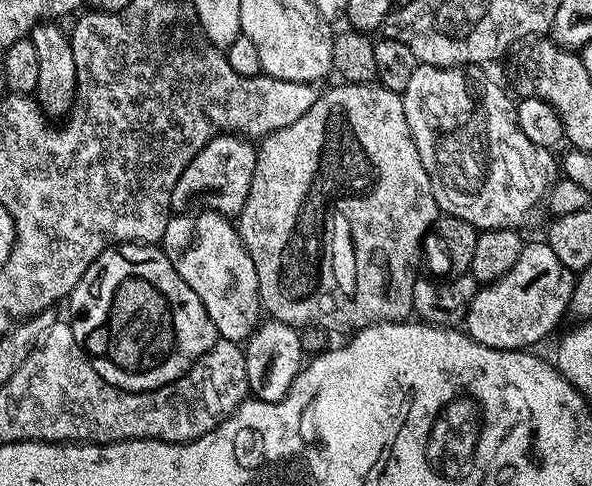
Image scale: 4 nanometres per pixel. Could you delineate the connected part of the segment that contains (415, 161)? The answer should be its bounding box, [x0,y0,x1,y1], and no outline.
[238,84,438,328]

